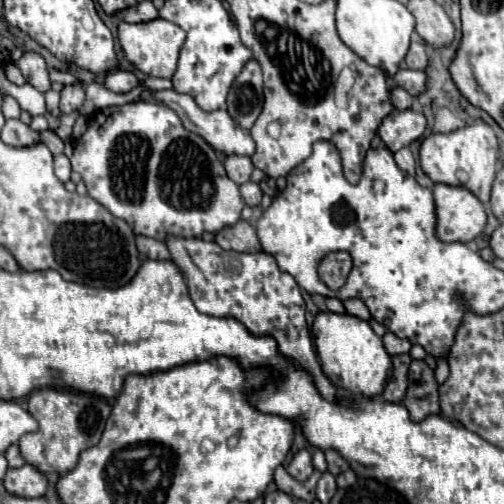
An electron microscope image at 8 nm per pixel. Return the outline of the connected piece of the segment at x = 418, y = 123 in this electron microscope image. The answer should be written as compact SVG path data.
M411 109L393 111L387 115L379 127L379 137L391 153L397 153L403 147L409 147L417 141L427 127L427 119L423 113L415 113Z

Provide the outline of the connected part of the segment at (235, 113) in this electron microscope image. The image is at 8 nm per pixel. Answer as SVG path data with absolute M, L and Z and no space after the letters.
M249 59L243 71L233 81L227 95L227 113L241 125L251 129L263 107L263 79L261 67L255 59Z

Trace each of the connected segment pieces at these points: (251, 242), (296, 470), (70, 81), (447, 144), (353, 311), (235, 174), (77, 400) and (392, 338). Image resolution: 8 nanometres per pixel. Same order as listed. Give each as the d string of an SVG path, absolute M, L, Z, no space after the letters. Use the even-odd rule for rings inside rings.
M237 221L231 227L225 227L215 233L215 243L223 249L233 249L239 253L257 253L261 251L255 227L249 221Z
M303 449L299 453L295 453L293 461L289 463L287 467L289 475L295 477L297 481L305 481L311 473L313 473L313 463L311 463L311 451L309 449Z
M49 68L48 73L51 82L59 82L63 83L63 85L77 85L77 83L81 83L75 75L71 75L67 71L55 71L54 68Z
M477 119L471 125L465 125L463 129L457 129L455 133L433 133L421 143L419 151L419 163L421 169L433 179L433 183L443 185L463 185L469 189L481 203L489 203L491 185L497 173L497 137L493 129Z
M347 299L345 309L347 309L349 315L355 315L355 317L359 317L363 321L371 319L371 313L369 313L369 309L365 309L365 303L361 299Z
M229 155L225 159L225 171L229 175L231 181L235 181L237 185L243 185L251 179L251 171L253 171L253 163L249 157L237 157L237 155Z
M39 389L29 397L29 413L33 413L33 417L39 421L39 429L21 437L21 455L43 473L63 475L77 465L83 449L97 445L111 415L111 405L103 397L91 393Z
M387 331L383 335L383 343L385 343L385 349L387 349L387 353L391 357L397 357L401 353L409 353L409 349L411 349L411 341L409 339L401 339L401 337L393 335L391 331Z

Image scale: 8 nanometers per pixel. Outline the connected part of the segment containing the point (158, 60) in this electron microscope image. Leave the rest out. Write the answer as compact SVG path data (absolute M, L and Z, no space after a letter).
M155 19L149 23L119 23L119 43L121 49L125 53L125 57L145 75L153 75L153 77L173 77L173 73L177 71L177 59L179 59L179 51L185 43L185 31L181 27L177 27L175 23L169 23L165 19Z

